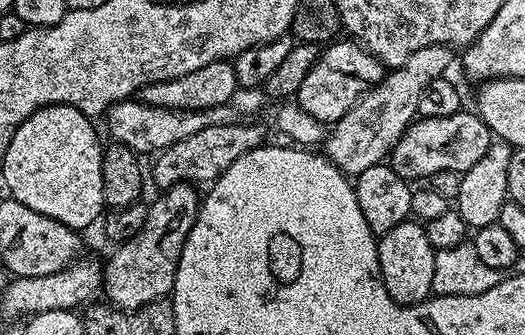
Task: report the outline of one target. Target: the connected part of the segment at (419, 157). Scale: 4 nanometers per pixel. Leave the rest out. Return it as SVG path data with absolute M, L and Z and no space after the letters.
M460 111L444 117L419 117L401 135L389 158L391 168L408 179L429 179L437 171L453 171L466 175L469 167L489 151L493 134L478 112Z

